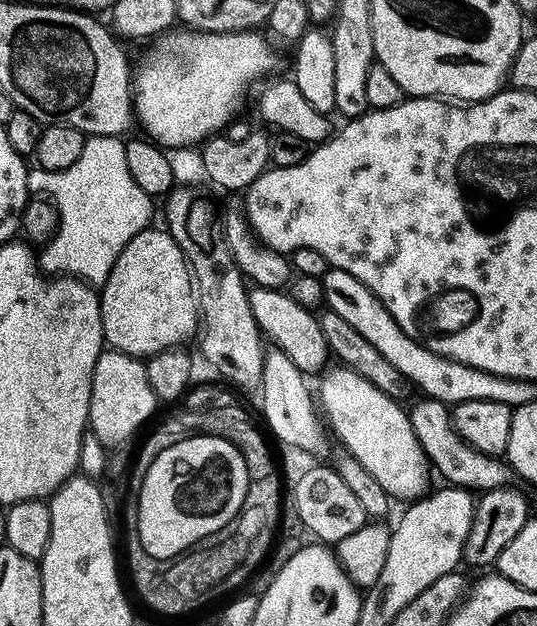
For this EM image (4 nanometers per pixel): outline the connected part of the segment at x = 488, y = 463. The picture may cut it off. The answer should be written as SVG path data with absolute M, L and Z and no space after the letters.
M426 398L421 401L414 407L409 407L410 423L416 432L416 440L422 445L422 451L430 460L431 467L437 473L439 470L447 478L445 481L449 485L471 492L485 492L511 485L512 471L501 457L479 453L458 435L447 403L437 402L435 398Z

